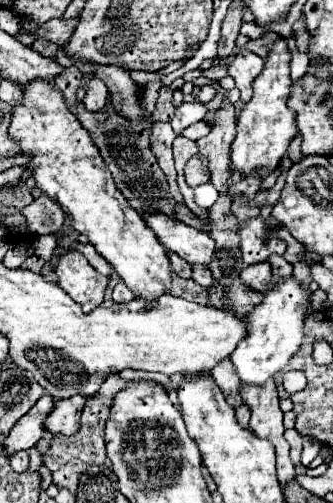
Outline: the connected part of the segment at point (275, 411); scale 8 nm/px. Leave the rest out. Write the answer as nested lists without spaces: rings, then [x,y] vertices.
[[[270,377],[266,385],[242,385],[240,383],[240,395],[242,401],[250,407],[250,431],[256,433],[256,437],[268,439],[276,449],[276,469],[278,469],[278,481],[284,487],[294,475],[294,463],[290,461],[290,445],[284,439],[284,425],[282,425],[282,409],[280,399],[276,393],[276,383]]]

